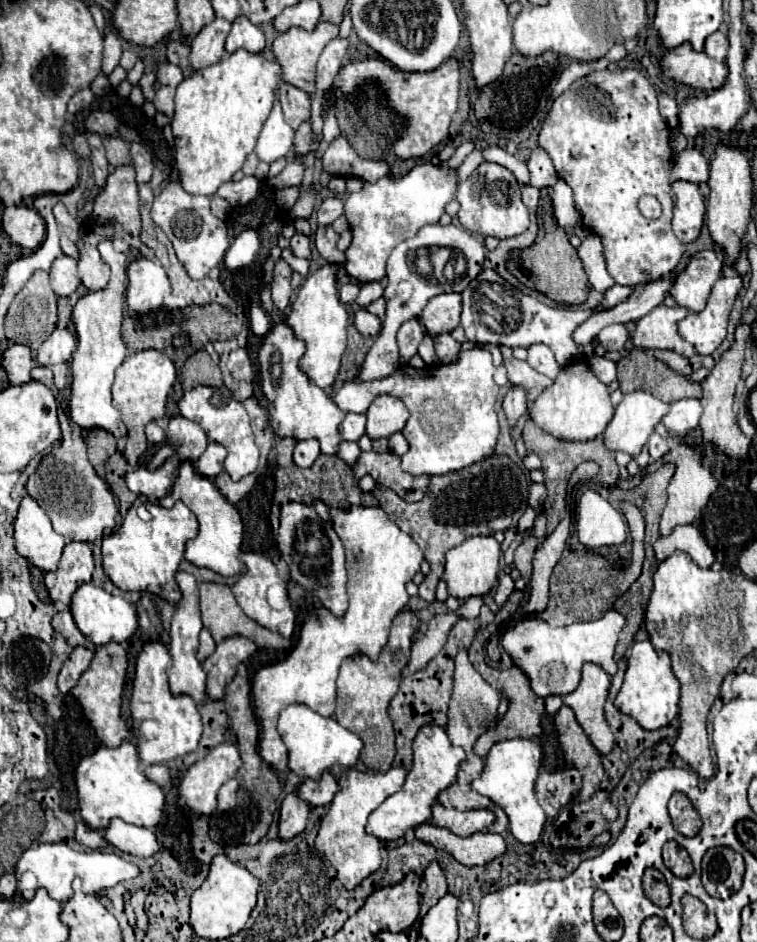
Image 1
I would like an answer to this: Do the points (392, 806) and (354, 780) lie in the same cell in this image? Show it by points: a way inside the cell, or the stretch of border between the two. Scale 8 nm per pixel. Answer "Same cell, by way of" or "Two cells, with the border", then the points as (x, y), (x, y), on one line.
Two cells, with the border (382, 841), (366, 830), (368, 818), (387, 797), (401, 789), (407, 778), (408, 770)

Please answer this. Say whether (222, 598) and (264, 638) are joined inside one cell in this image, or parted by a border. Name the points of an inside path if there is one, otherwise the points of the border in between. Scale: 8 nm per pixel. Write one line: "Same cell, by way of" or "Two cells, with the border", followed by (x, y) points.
Same cell, by way of (239, 624)

